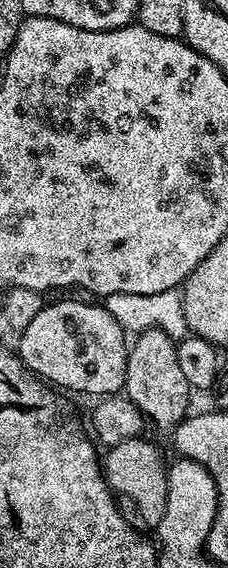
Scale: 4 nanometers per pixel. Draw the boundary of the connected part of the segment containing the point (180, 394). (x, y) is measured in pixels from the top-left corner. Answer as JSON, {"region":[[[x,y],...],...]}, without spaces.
{"region":[[[152,328],[136,333],[134,340],[137,341],[129,344],[124,395],[128,396],[131,402],[135,402],[135,406],[139,406],[139,410],[152,427],[154,424],[155,427],[162,428],[165,434],[172,433],[191,412],[191,389],[186,378],[183,378],[182,368],[176,357],[177,345],[174,337]]]}

